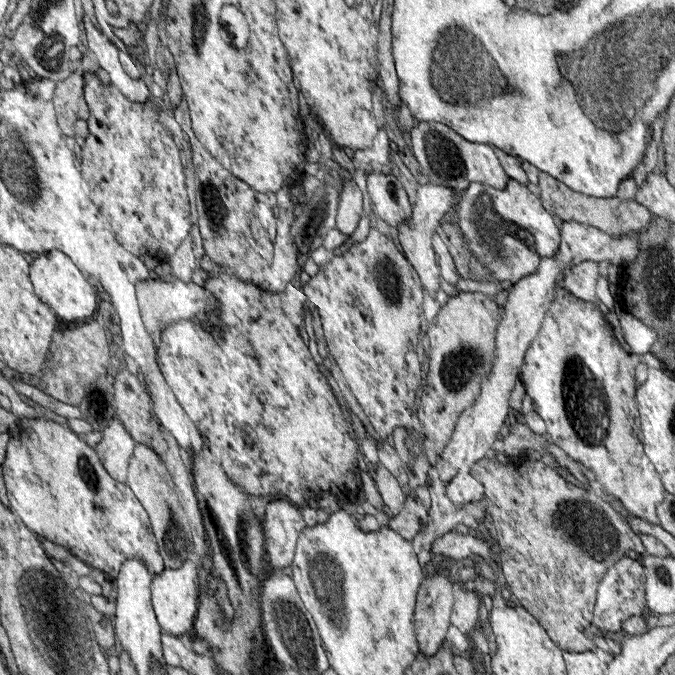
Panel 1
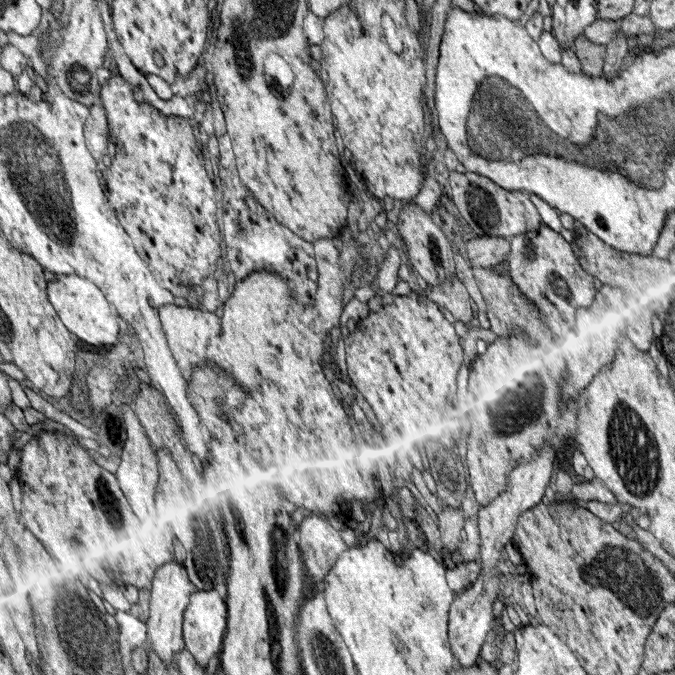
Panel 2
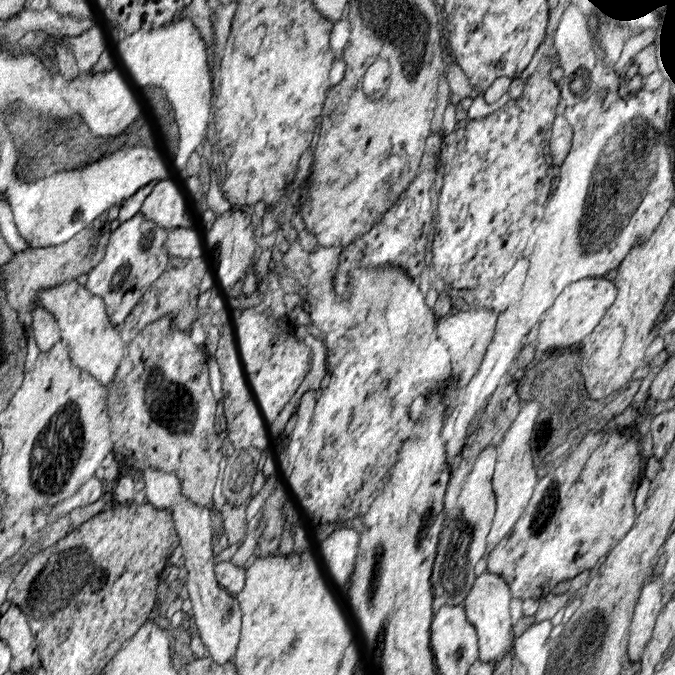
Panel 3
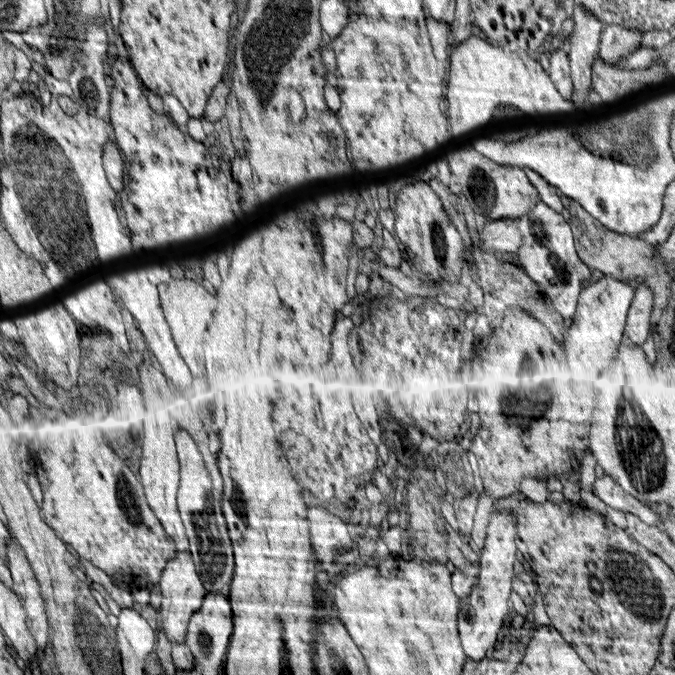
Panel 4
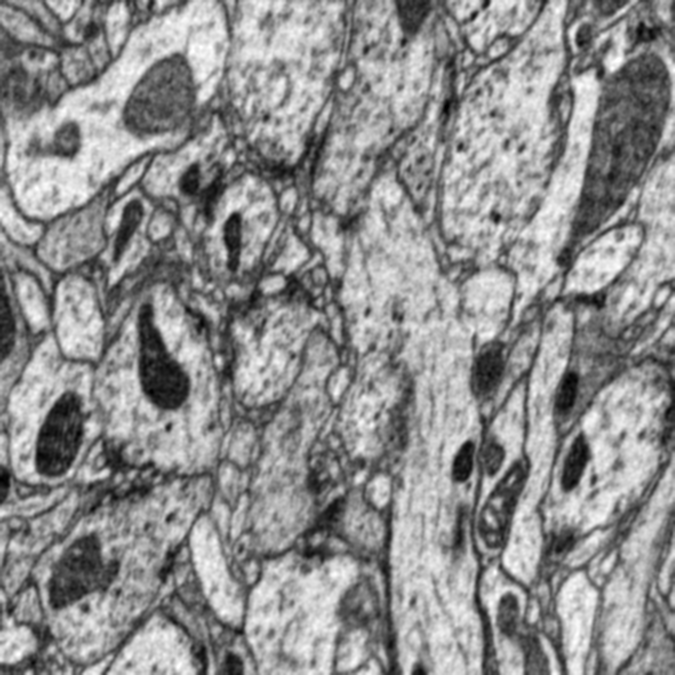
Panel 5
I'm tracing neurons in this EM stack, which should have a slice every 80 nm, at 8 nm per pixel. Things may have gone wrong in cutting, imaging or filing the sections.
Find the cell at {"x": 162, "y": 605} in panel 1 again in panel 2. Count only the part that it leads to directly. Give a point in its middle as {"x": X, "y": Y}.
{"x": 205, "y": 622}

